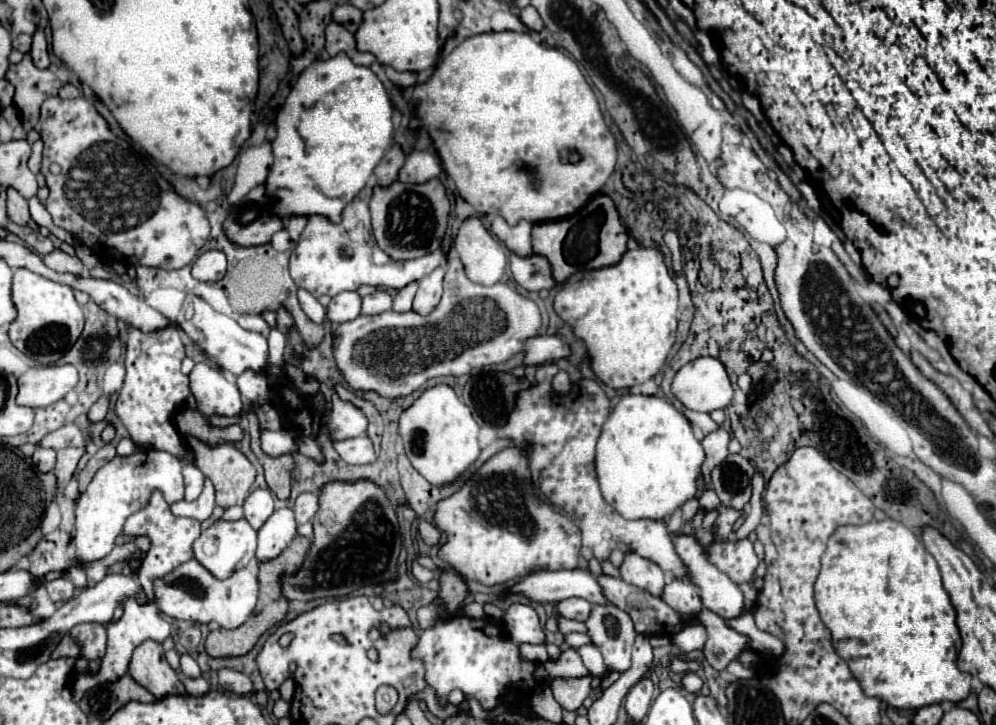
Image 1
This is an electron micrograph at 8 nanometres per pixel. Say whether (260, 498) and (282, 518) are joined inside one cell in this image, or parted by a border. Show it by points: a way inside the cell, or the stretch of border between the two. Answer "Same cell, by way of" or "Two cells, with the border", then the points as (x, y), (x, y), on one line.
Two cells, with the border (257, 530), (259, 530), (265, 524), (265, 521), (267, 521), (267, 519), (271, 517), (271, 515), (276, 511), (276, 508), (278, 506)

